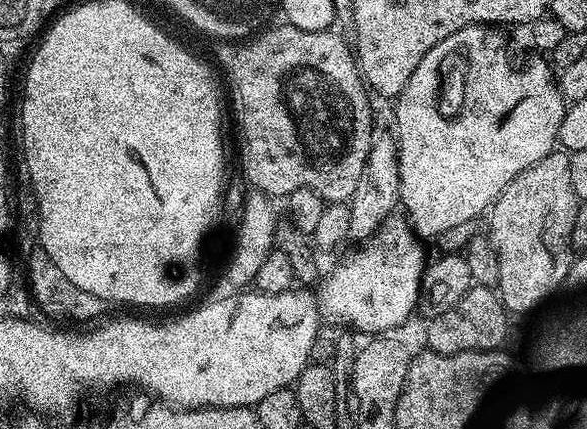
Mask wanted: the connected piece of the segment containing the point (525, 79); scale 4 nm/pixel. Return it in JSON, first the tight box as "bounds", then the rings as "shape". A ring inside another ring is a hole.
{"bounds":[393,23,569,240],"shape":[[[474,23],[465,29],[457,29],[457,33],[445,37],[445,41],[433,45],[433,49],[429,49],[429,53],[425,53],[425,57],[421,57],[421,65],[417,65],[417,69],[413,69],[413,77],[409,77],[405,89],[394,100],[395,127],[393,126],[393,134],[395,144],[399,147],[399,201],[402,210],[407,210],[406,218],[416,236],[422,237],[424,240],[442,237],[449,229],[454,229],[455,226],[461,225],[465,221],[479,219],[482,211],[483,214],[490,212],[497,197],[505,189],[505,185],[509,185],[509,181],[513,181],[513,177],[517,177],[517,173],[529,169],[529,165],[537,165],[537,161],[541,161],[541,157],[549,157],[549,153],[556,150],[559,143],[561,121],[565,121],[569,103],[563,98],[563,92],[560,91],[558,82],[553,78],[552,64],[546,58],[537,57],[541,59],[531,59],[528,61],[527,67],[515,68],[511,64],[510,57],[507,56],[507,39],[499,31],[502,30],[498,26],[486,23]],[[458,67],[463,70],[463,96],[460,99],[458,81],[443,79],[450,71],[455,71]]]}

